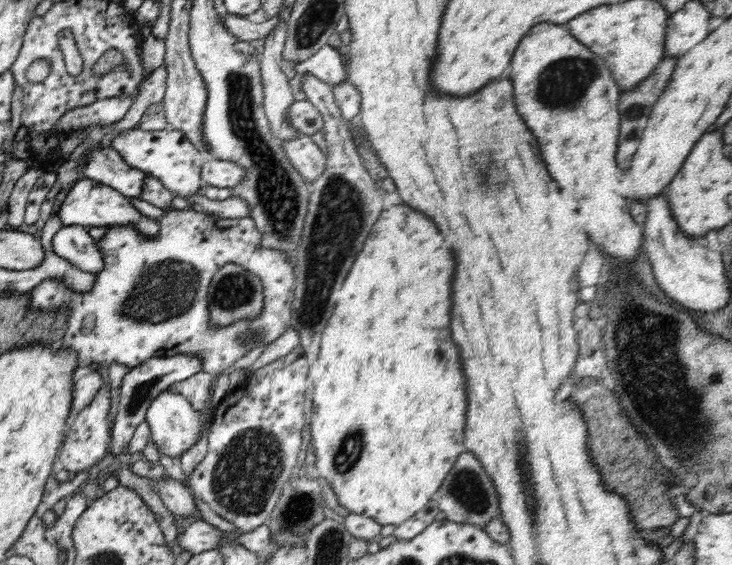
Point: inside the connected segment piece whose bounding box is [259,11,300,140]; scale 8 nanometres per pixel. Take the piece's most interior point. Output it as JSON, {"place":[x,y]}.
{"place":[277,96]}

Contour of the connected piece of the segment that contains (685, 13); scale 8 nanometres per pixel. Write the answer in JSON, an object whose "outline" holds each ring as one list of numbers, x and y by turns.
{"outline":[[700,1,690,2,672,14,664,31,663,58,679,59,703,42,710,34,710,18,709,8]]}

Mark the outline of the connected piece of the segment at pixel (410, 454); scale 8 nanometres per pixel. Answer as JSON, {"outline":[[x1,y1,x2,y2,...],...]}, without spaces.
{"outline":[[405,204,392,206,382,211,374,223,370,236,366,238,360,253,354,259,352,270,348,271,344,282,344,298,336,302,332,316,323,330,316,362,310,368,312,380,312,402,310,405,309,429,312,455,314,455,314,474,330,487,338,507,344,508,348,515,368,517,378,527,401,526,413,518,431,501,434,493,441,488,446,476,460,454,467,453,463,439,466,412,465,382,462,374,459,352,452,342,450,324,450,278,452,278,452,258,448,250,438,248,442,242,434,224,422,216,414,214]]}

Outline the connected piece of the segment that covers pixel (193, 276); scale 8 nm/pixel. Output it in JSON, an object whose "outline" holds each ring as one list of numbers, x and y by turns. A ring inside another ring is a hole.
{"outline":[[166,209,160,217,153,220,158,223,159,229,156,234,151,237,144,235,136,225,132,223,126,224,115,224,108,225,104,229,103,236,96,241,96,249,100,253,103,265,99,271,93,273,93,283,88,290,78,291,68,287,66,281,60,278,45,278,42,279,32,290,27,292,27,312,29,314,58,314,61,312,65,316,65,331,63,338,56,344,57,348,61,352,71,352,75,356,76,366,75,368,86,368,90,366,92,369,100,368,112,368,116,370,118,366,125,366,126,368,134,368,138,366,141,362,146,359,156,357,156,358,168,358,174,355,191,356,191,358,197,358,199,362,199,371,216,374,224,368,230,366,235,360,238,360,242,355,246,354,250,350,247,350,247,344,241,342,241,336,244,333,254,333,260,329,264,331,264,343,269,344,273,340,276,340,278,336,286,330,286,328,291,326,291,314,293,313,293,291,294,291,294,261,289,260,286,255,278,253,276,251,268,251,261,249,259,246,260,233,251,218,246,217,236,217,236,218,220,218,212,217,211,215,204,214,202,212,195,211,194,209],[226,263,236,263,243,265,251,273,254,273,258,278,260,278,263,286,263,305,259,310,259,313,250,319,238,319,237,322,230,323,226,326,214,325,212,319,210,319,210,307,209,307,209,284,213,274]]}

